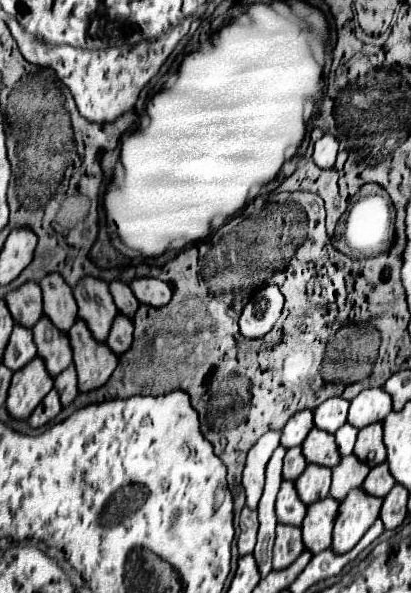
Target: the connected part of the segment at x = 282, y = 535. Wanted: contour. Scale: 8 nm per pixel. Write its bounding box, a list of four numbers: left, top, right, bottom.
[274,524,304,570]

